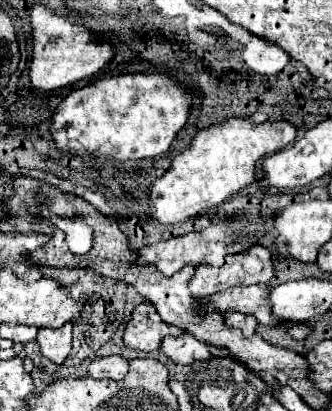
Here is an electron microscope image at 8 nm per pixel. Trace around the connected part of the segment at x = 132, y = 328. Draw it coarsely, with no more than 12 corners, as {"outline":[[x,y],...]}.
{"outline":[[155,306],[133,310],[123,334],[127,348],[153,352],[183,330],[161,322]]}

